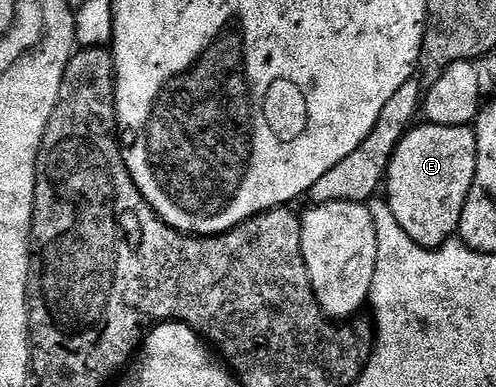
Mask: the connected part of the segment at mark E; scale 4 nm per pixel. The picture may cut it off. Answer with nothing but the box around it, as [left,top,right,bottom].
[384,122,475,249]

